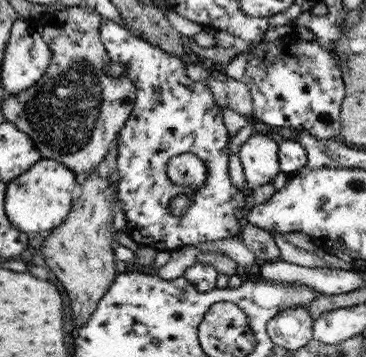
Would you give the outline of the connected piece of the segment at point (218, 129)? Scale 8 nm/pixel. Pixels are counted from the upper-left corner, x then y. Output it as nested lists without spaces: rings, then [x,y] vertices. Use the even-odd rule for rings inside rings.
[[[102,17],[100,26],[100,35],[103,45],[105,46],[106,52],[109,54],[112,63],[124,64],[127,79],[131,79],[135,83],[135,104],[129,118],[127,118],[126,123],[123,128],[117,132],[117,137],[115,141],[117,142],[117,170],[119,171],[119,186],[117,192],[117,198],[120,200],[120,209],[125,213],[127,222],[123,228],[125,232],[131,237],[133,242],[138,245],[153,246],[155,250],[161,252],[170,252],[180,249],[183,246],[197,246],[197,244],[203,244],[203,242],[215,242],[215,240],[225,240],[229,238],[235,238],[234,236],[240,231],[241,224],[240,220],[236,218],[236,211],[246,206],[246,196],[247,192],[241,193],[239,190],[233,186],[229,175],[229,150],[227,149],[228,144],[228,132],[227,128],[223,122],[223,112],[222,108],[215,102],[213,95],[209,92],[209,88],[205,86],[203,82],[195,82],[187,76],[187,63],[189,59],[180,58],[173,55],[165,53],[161,48],[150,44],[145,39],[136,37],[135,34],[129,32],[125,27],[119,25],[110,18]],[[181,153],[193,153],[197,155],[200,159],[203,159],[203,163],[207,165],[207,180],[203,182],[199,189],[191,189],[188,186],[178,186],[178,184],[173,184],[173,180],[169,180],[167,176],[167,163],[169,159],[173,156],[177,156]],[[177,196],[186,196],[191,198],[191,205],[187,206],[185,213],[181,215],[173,215],[171,213],[170,202],[173,198]]]

